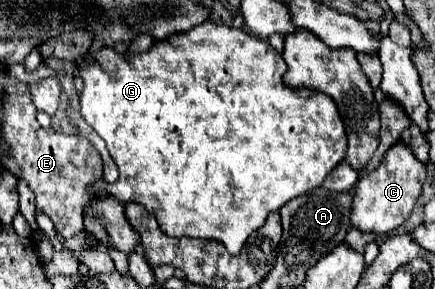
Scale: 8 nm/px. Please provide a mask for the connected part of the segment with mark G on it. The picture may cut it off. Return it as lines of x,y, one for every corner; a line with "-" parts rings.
202,23
186,33
170,35
164,41
154,41
152,47
144,53
134,53
130,57
124,57
116,53
112,47
102,47
98,53
92,55
92,61
86,63
88,55
78,57
78,73
84,79
84,89
80,93
80,113
84,121
106,141
106,147
110,151
110,157
118,165
120,179
110,187
112,195
122,203
140,203
150,211
160,229
168,237
194,237
194,239
216,239
224,243
228,253
238,255
246,239
258,231
270,211
278,211
284,203
294,199
296,195
304,195
316,187
322,185
324,177
340,163
344,161
344,149
346,149
346,131
344,123
340,119
340,113
336,111
336,103
328,99
328,95
320,95
320,91
296,91
288,85
284,85
282,75
286,71
282,55
260,37
254,37
246,31
224,27
216,23

